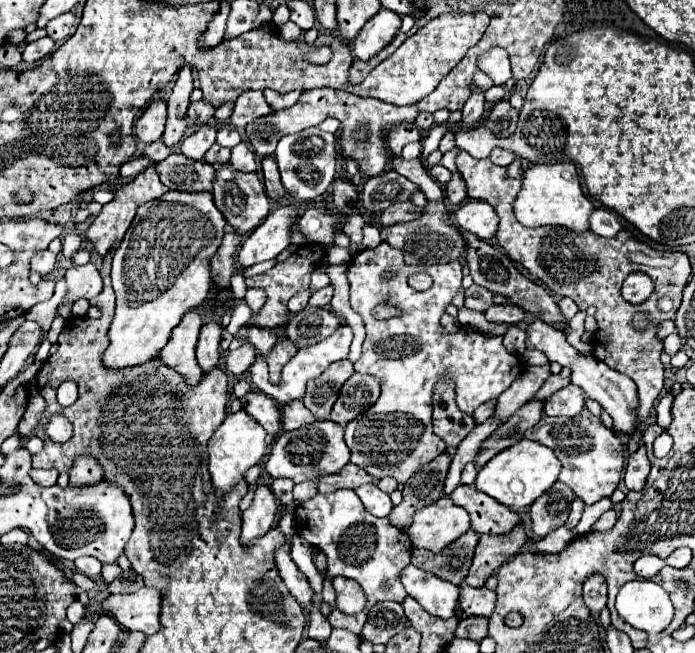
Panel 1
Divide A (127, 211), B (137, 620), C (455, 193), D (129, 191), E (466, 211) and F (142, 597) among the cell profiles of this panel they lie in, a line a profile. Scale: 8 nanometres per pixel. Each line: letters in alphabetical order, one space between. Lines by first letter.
A D
B F
C
E

